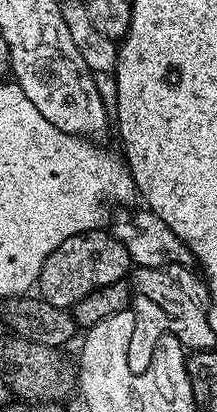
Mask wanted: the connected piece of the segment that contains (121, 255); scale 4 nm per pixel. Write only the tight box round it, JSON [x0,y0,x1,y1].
[37,230,132,309]

